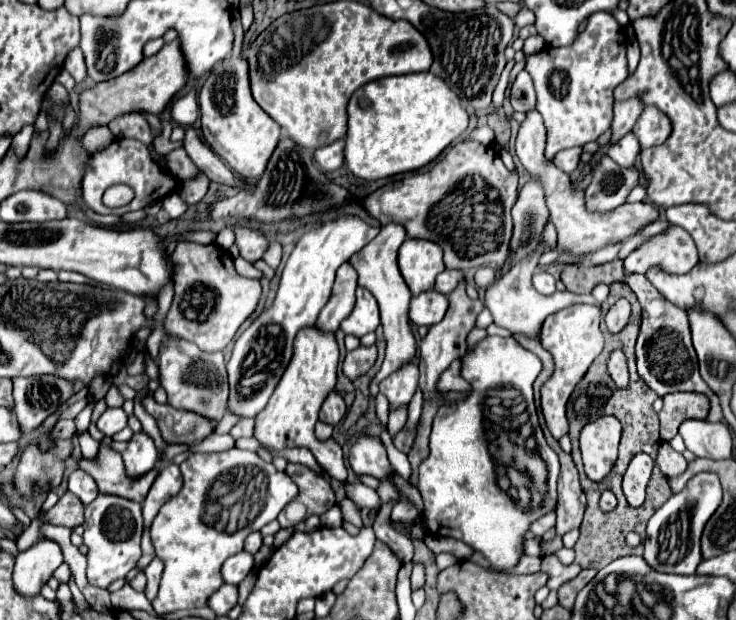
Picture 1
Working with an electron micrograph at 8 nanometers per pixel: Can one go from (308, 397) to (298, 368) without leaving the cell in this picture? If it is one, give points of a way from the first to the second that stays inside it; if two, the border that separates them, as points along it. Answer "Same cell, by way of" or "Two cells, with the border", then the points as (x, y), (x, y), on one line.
Same cell, by way of (292, 385)

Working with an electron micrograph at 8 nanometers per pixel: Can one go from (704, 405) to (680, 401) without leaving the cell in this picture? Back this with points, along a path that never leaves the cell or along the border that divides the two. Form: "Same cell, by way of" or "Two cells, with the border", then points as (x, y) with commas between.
Same cell, by way of (692, 398)

